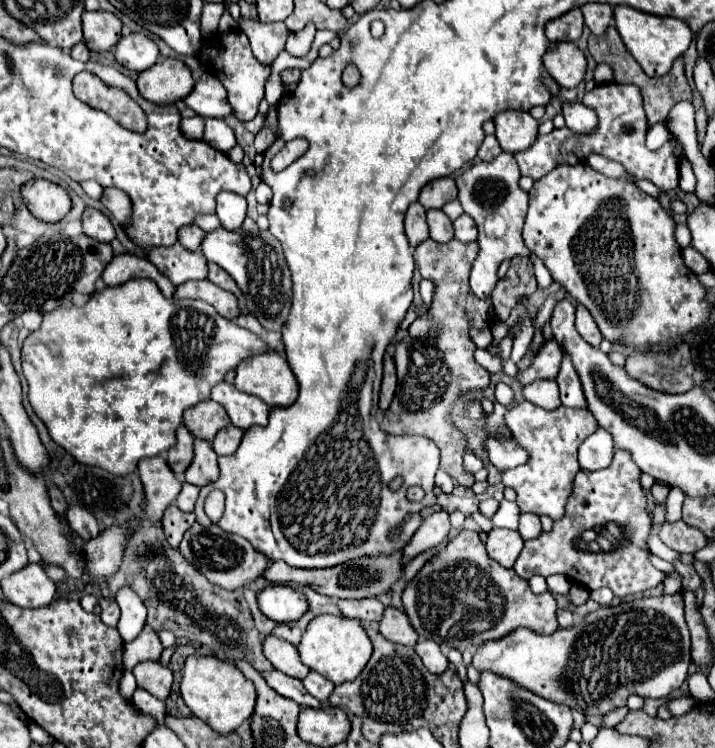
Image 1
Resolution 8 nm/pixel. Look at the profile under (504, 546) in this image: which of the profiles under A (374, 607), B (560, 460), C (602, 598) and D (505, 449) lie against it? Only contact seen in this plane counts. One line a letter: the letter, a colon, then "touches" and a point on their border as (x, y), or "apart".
A: apart
B: apart
C: apart
D: apart

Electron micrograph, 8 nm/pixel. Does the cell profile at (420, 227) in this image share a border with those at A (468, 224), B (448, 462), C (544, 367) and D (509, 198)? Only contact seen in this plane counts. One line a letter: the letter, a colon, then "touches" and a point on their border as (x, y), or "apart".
A: apart
B: touches (421, 242)
C: apart
D: apart

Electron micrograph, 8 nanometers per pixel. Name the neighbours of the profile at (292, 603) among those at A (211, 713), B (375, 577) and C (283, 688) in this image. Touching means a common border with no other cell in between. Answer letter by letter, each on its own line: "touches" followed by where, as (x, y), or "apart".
A: apart
B: touches (285, 584)
C: apart

